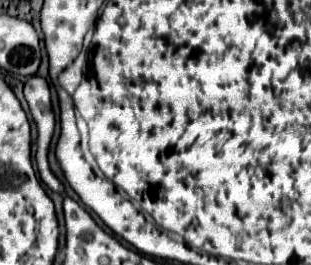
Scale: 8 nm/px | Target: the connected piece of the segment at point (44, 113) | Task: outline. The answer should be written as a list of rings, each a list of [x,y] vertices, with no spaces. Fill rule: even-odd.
[[[30,76],[24,84],[24,96],[26,96],[32,116],[36,118],[36,124],[38,124],[36,160],[38,160],[40,176],[54,192],[64,192],[64,184],[52,174],[50,164],[48,164],[48,150],[50,150],[50,142],[54,136],[54,126],[56,126],[56,116],[52,110],[52,98],[50,98],[50,86],[44,78]]]

